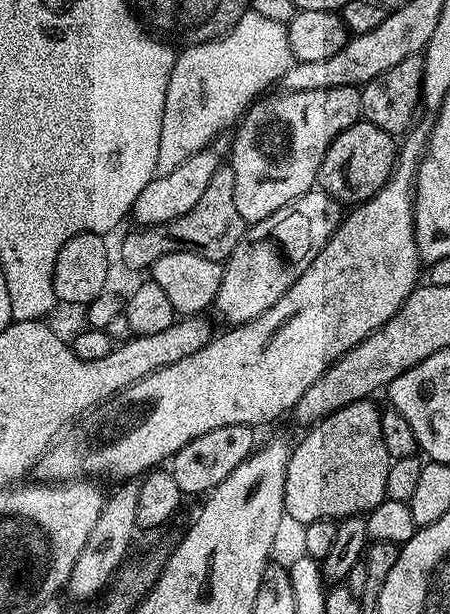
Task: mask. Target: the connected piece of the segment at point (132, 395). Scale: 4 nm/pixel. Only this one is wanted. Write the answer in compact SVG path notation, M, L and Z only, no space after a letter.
M413 128L407 131L406 137L403 139L405 142L402 142L398 150L396 167L392 169L392 175L388 177L386 185L370 200L353 205L349 209L352 211L349 214L347 211L343 215L340 225L330 236L325 247L318 252L318 256L314 258L313 263L306 268L306 272L302 272L302 276L298 276L298 280L294 280L294 284L290 289L274 305L266 308L266 312L262 312L262 316L258 316L249 322L244 322L241 326L225 329L225 334L217 333L211 342L206 343L202 348L198 348L198 352L194 352L194 356L186 356L186 360L178 360L178 364L158 368L150 376L130 384L125 390L114 395L113 398L107 398L99 406L89 410L75 425L65 429L57 437L56 441L49 446L47 452L36 461L34 474L37 475L35 477L40 480L71 480L81 476L99 476L101 479L116 478L115 480L127 480L143 475L161 464L167 463L172 455L177 454L186 444L190 444L190 440L202 436L202 432L210 432L214 428L222 428L226 424L246 424L253 428L260 428L263 422L272 422L275 418L282 417L287 410L288 413L295 411L298 400L302 400L302 392L306 392L306 388L310 388L310 384L314 384L314 380L318 380L318 376L322 376L322 372L326 372L331 368L342 355L350 352L350 348L354 348L359 342L366 340L366 336L370 336L378 327L386 324L386 320L390 320L390 316L394 316L394 312L398 312L398 308L402 308L402 304L410 296L410 292L415 290L418 285L416 277L420 274L422 263L420 253L416 247L416 233L414 232L414 216L412 212L416 193L416 169L420 167L420 160L424 157L424 152L428 145L428 135L429 131L427 129Z

